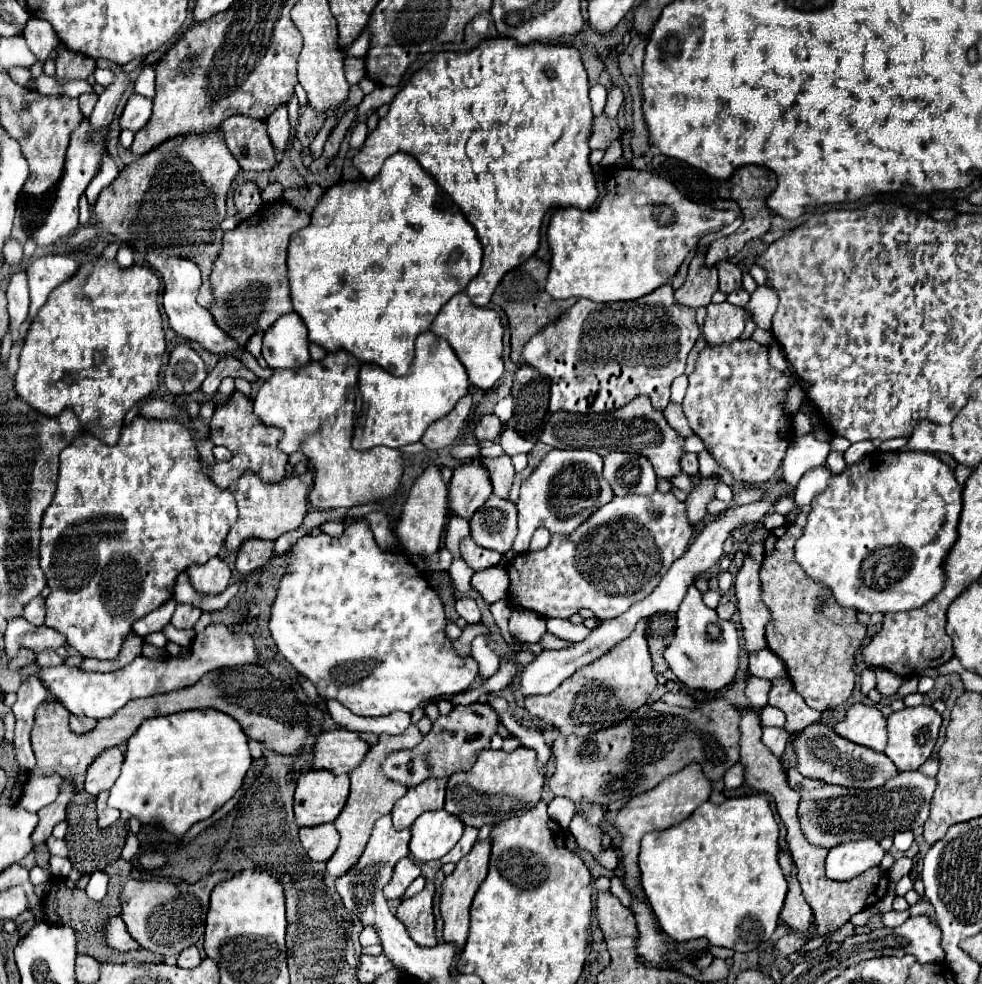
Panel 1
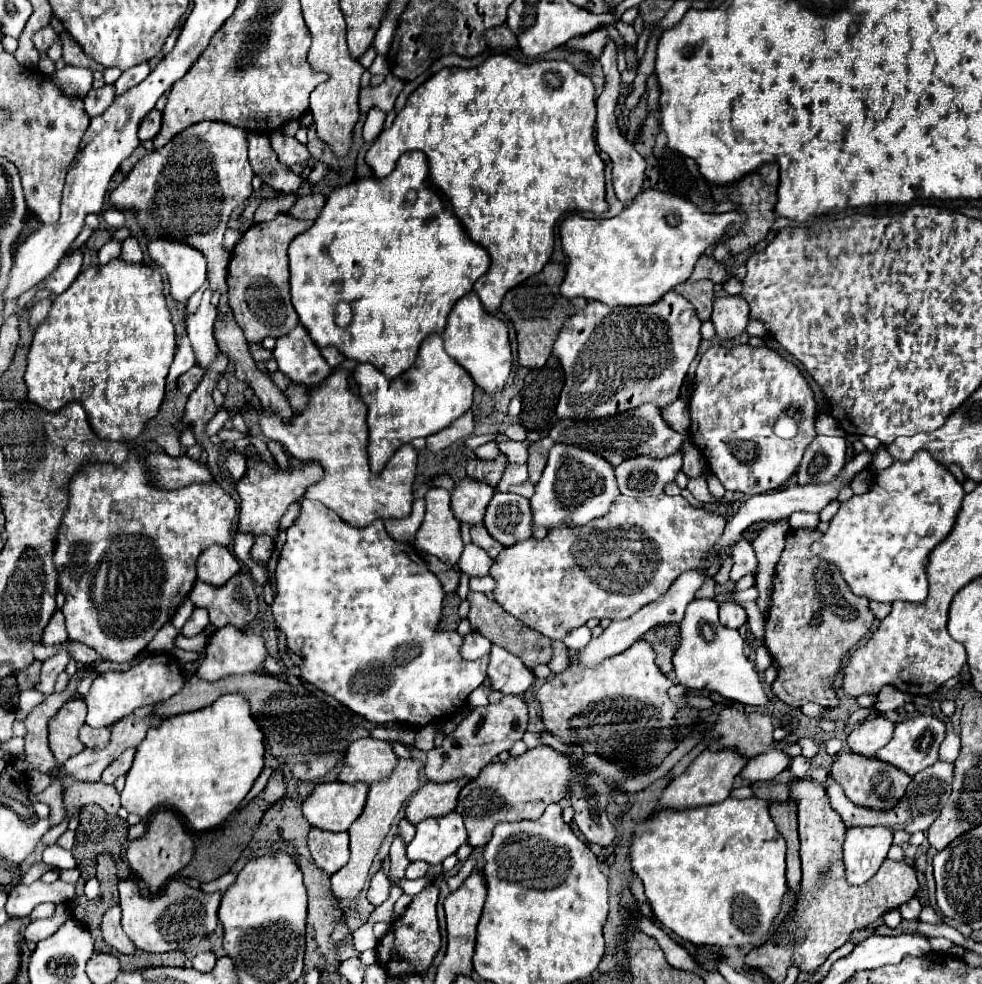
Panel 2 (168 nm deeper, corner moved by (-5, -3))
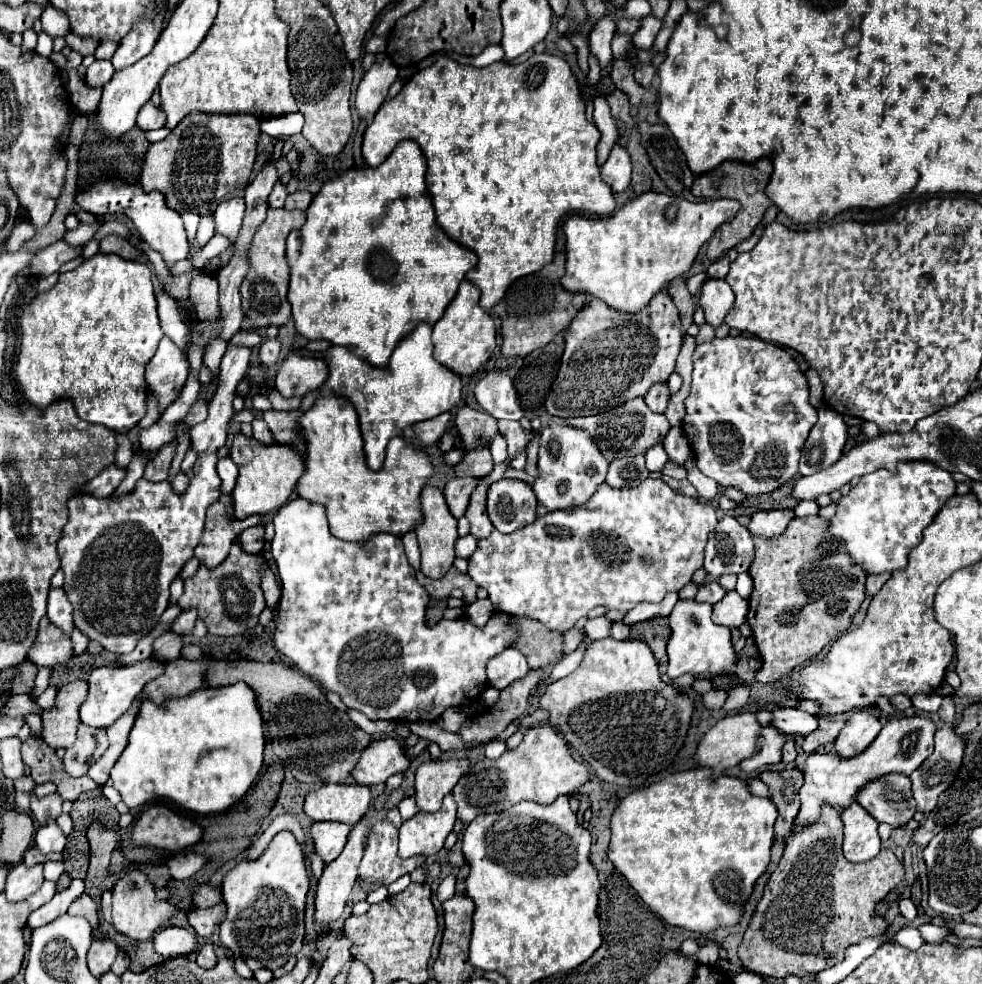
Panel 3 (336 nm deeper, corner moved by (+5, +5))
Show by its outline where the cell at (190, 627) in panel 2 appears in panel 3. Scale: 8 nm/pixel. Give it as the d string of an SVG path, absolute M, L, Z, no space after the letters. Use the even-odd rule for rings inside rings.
M185 610L177 616L177 620L173 622L173 632L175 634L181 634L181 636L189 636L193 626L195 626L195 620L197 620L197 614L195 610Z

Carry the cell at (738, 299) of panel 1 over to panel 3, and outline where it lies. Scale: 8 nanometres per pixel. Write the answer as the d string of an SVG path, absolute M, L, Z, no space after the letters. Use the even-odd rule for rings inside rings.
M727 256L715 260L715 262L707 268L707 276L709 276L709 278L725 278L727 272L729 272L729 258L727 258Z

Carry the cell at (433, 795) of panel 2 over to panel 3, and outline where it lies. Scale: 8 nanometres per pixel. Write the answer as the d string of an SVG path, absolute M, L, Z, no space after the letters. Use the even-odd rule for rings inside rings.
M451 758L451 760L429 760L417 768L415 790L417 806L421 812L435 812L441 806L441 800L447 792L455 788L459 778L469 768L469 758Z

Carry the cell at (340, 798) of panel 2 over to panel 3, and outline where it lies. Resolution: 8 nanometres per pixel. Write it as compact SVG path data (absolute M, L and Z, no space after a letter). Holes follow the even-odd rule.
M325 784L305 798L305 814L313 822L337 820L353 826L371 808L371 790L361 784Z

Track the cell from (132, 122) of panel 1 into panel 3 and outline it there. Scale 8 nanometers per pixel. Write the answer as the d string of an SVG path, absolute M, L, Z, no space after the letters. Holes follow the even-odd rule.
M151 100L141 108L141 112L137 116L137 126L143 130L163 128L165 122L167 122L167 116L163 116L163 110L159 106L155 106Z

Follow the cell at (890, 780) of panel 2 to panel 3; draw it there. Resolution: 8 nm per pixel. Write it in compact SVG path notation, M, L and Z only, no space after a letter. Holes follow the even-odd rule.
M889 774L869 782L857 794L857 802L877 822L887 822L893 828L905 826L915 816L911 780L903 774Z

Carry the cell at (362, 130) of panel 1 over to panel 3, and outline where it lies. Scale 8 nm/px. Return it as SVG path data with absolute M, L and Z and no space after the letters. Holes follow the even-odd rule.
M383 58L381 62L375 62L363 76L357 96L355 96L355 108L361 118L371 120L373 114L383 104L389 86L399 78L397 66L391 62L391 58Z

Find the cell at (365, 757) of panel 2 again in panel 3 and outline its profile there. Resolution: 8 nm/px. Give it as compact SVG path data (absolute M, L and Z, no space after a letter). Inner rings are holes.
M395 738L371 742L359 758L359 764L351 772L359 784L385 784L393 774L405 774L411 760L407 758L403 746Z

